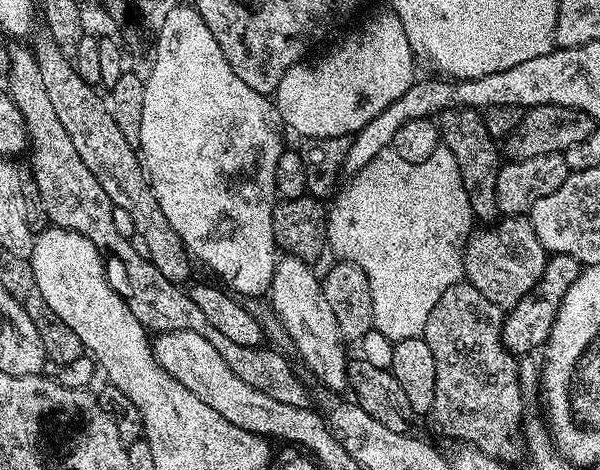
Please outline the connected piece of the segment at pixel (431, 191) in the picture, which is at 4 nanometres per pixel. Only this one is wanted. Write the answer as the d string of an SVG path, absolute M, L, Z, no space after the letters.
M437 145L424 159L410 161L386 149L357 174L369 175L377 195L353 199L349 182L336 192L333 207L331 203L327 211L328 250L334 251L338 260L359 264L367 273L376 331L394 343L420 339L435 301L451 285L462 282L465 242L475 230L471 201L467 201L455 153Z

